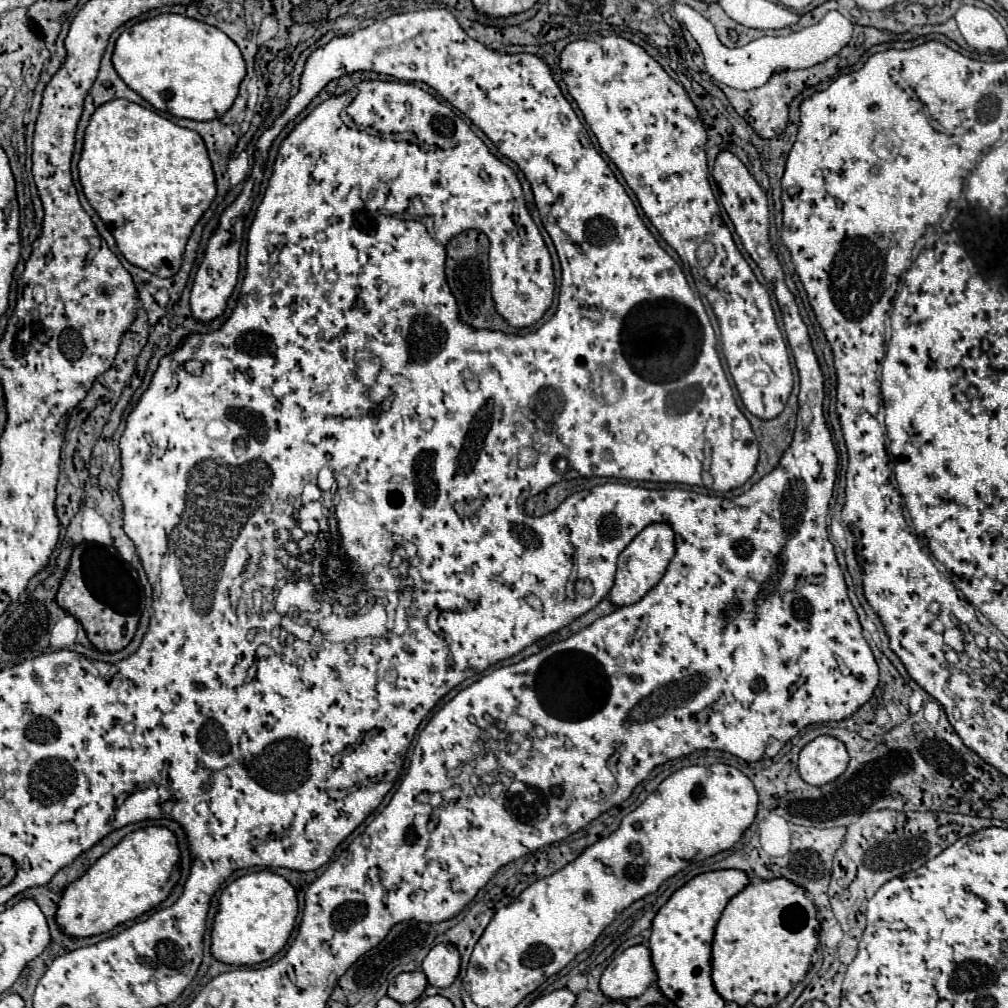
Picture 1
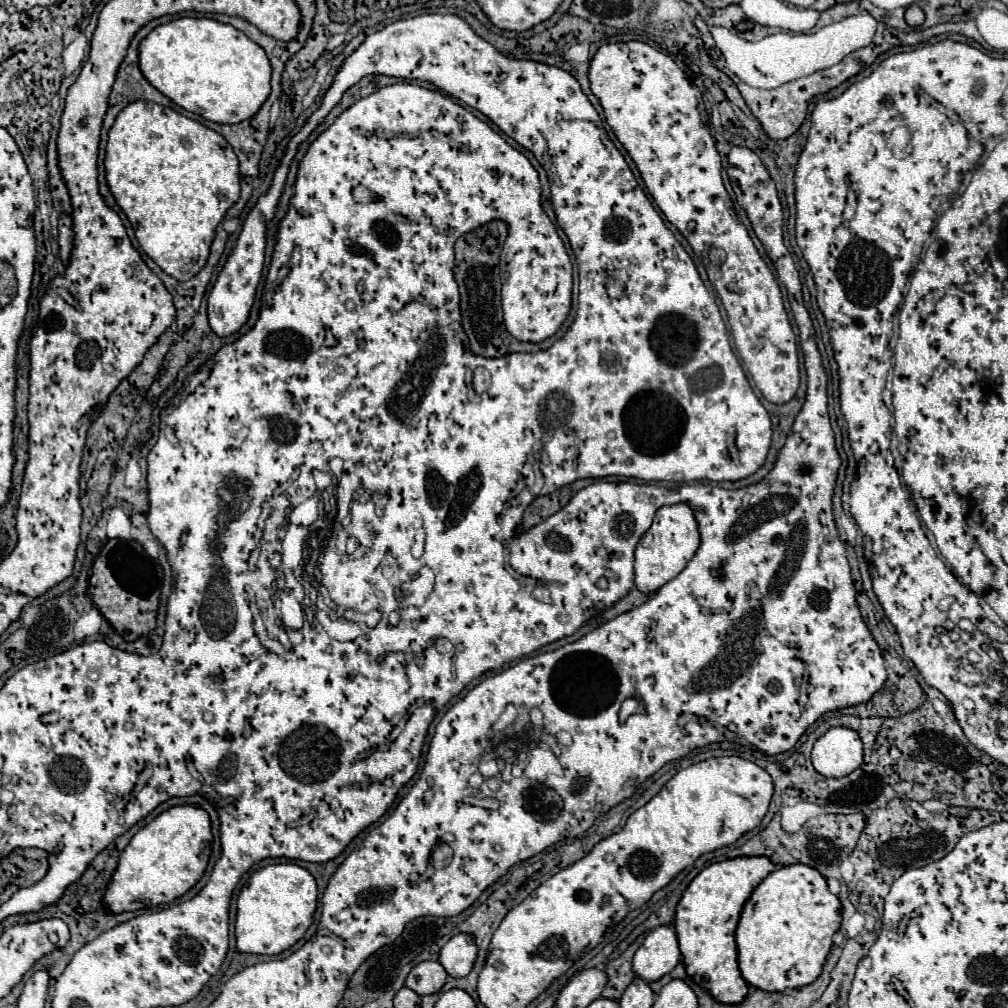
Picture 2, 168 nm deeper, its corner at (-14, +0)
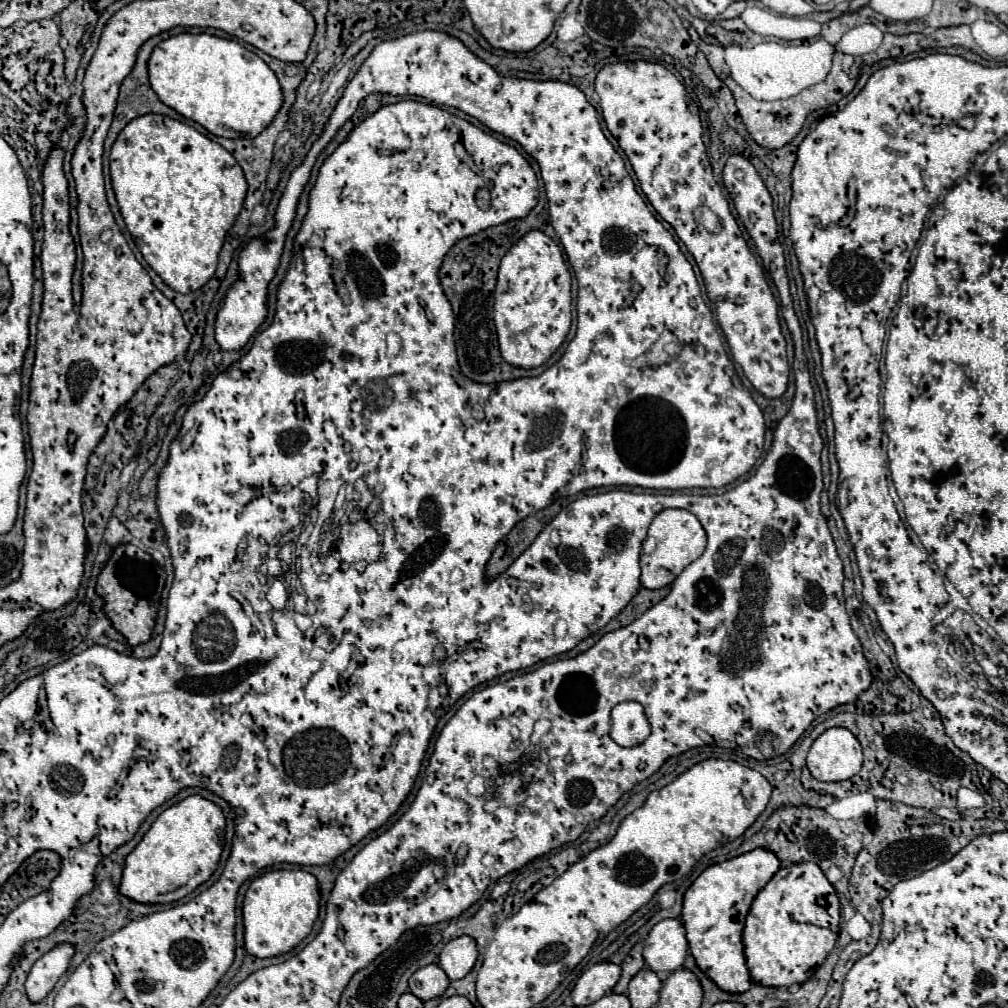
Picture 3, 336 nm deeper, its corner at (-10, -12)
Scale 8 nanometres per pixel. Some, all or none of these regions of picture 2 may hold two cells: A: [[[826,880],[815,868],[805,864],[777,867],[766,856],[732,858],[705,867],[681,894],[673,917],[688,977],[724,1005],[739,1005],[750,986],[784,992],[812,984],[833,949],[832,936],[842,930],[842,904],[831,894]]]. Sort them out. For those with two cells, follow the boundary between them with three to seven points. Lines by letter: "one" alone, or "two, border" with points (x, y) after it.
A: two, border (777, 868), (751, 892), (741, 908), (735, 927), (737, 965), (743, 981), (748, 986)

